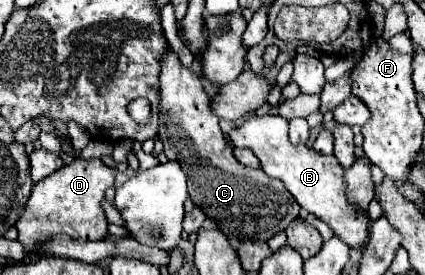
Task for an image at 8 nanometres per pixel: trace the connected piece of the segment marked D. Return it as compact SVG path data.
M73 159L57 173L35 183L23 215L17 219L17 241L25 247L27 255L39 253L47 239L53 235L69 235L73 239L95 241L107 235L107 219L101 211L101 197L115 181L115 171L101 163L101 159Z

